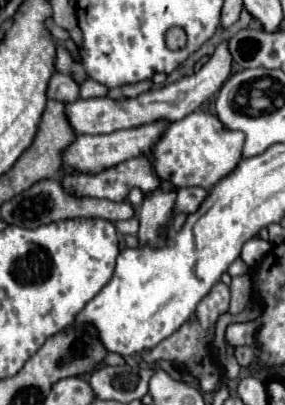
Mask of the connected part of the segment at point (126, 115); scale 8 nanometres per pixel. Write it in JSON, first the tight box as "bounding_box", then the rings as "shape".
{"bounding_box":[65,41,233,135],"shape":[[[223,41],[221,45],[217,45],[215,53],[211,55],[211,59],[201,67],[201,71],[197,71],[193,77],[183,77],[171,85],[159,87],[159,89],[151,89],[139,97],[133,99],[125,99],[125,101],[113,101],[109,97],[97,97],[97,99],[77,99],[73,103],[69,103],[65,107],[69,121],[75,129],[77,135],[89,133],[89,135],[97,135],[97,133],[113,133],[117,129],[129,129],[129,127],[139,127],[145,123],[153,123],[159,119],[165,121],[179,121],[185,115],[197,111],[207,99],[211,99],[221,85],[229,79],[231,75],[231,65],[233,65],[233,57],[229,55],[229,41]]]}

